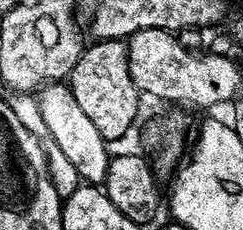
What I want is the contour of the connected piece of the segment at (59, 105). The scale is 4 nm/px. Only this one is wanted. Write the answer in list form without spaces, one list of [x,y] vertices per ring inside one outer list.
[[[60,81],[47,84],[39,90],[36,98],[48,136],[60,146],[63,154],[76,168],[81,180],[90,185],[103,184],[112,158],[110,152],[108,153],[107,140],[100,137],[96,125],[89,120],[84,109],[81,109],[80,105],[77,104],[69,86]]]

